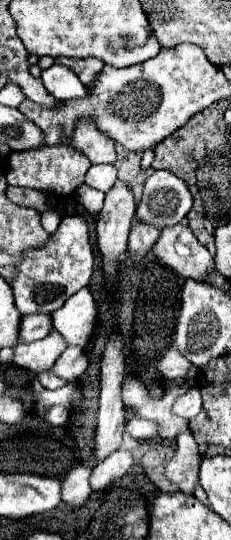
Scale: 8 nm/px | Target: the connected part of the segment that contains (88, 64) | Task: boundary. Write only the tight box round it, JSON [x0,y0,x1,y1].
[55,57,105,87]

